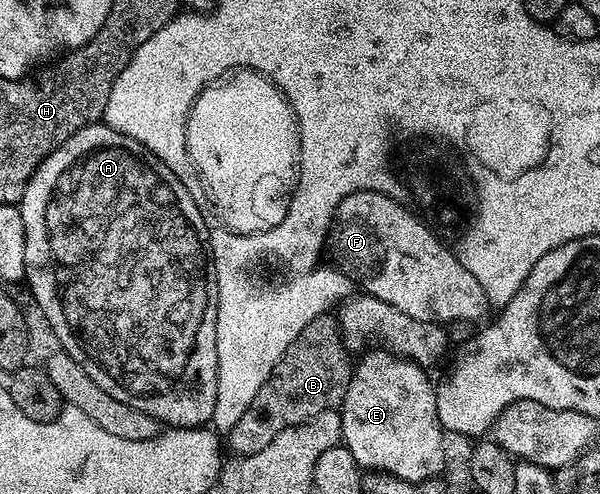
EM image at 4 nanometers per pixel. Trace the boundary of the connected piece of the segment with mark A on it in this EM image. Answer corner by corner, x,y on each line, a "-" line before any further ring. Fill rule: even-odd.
98,122
91,126
83,126
83,130
71,134
71,138
67,138
67,142
63,142
63,146
55,149
34,170
32,178
25,183
25,192
21,195
19,207
25,231
25,280
27,285
29,284
30,290
33,291
33,300
41,307
41,312
45,315
50,330
57,335
57,340
61,343
58,345
64,352
71,354
71,358
75,358
75,362
79,362
79,366
83,366
83,370
87,370
87,374
91,374
91,378
95,378
95,382
99,382
99,386
103,386
103,390
107,390
107,394
111,394
111,398
119,398
119,402
127,402
127,406
135,406
135,410
143,410
143,414
151,414
160,425
169,428
200,428
212,421
217,397
217,275
213,265
213,251
209,245
209,231
205,225
206,215
199,210
197,197
191,191
190,185
188,183
185,185
180,180
181,178
178,173
172,172
158,156
151,154
151,150
147,150
142,144
135,142
135,138
110,128
104,122

